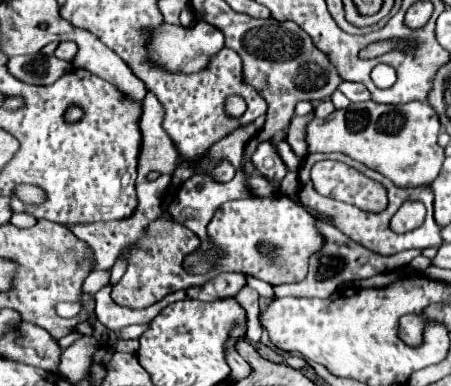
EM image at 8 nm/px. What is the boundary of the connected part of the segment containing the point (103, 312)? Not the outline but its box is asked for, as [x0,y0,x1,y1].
[95,285,174,331]

